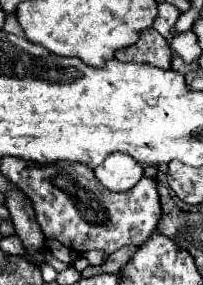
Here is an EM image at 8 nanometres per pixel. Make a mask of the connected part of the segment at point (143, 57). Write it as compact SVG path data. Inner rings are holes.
M151 28L141 32L137 44L115 52L115 58L119 62L151 64L151 66L157 66L163 70L171 68L171 48L169 48L167 40L157 30L151 30Z

